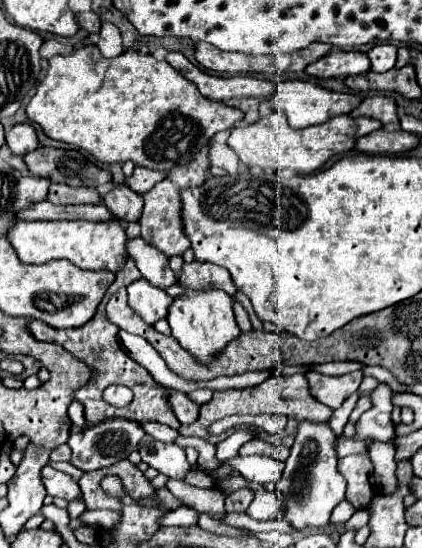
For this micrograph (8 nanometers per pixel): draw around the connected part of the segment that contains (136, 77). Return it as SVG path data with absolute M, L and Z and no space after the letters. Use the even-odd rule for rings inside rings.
M88 45L88 47L82 47L78 49L76 53L72 55L58 55L58 57L52 57L50 59L50 67L42 79L42 83L38 85L38 91L36 95L30 99L28 107L26 107L26 115L32 123L38 123L42 127L42 131L56 141L64 141L64 143L80 147L84 151L88 151L96 161L100 163L124 163L124 161L132 161L140 167L148 167L148 169L172 169L176 165L186 165L194 159L194 155L220 131L226 131L226 129L232 129L236 127L238 121L242 121L242 111L236 111L234 107L228 107L224 103L218 103L218 101L206 101L200 91L196 91L196 85L194 83L188 83L180 73L176 73L174 67L170 67L166 61L156 61L152 55L142 55L142 53L136 53L136 51L126 51L114 59L106 59L98 47L94 45Z

